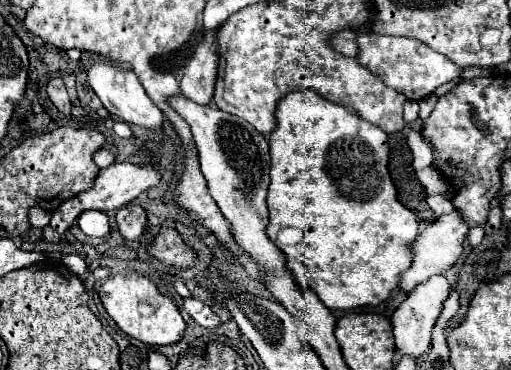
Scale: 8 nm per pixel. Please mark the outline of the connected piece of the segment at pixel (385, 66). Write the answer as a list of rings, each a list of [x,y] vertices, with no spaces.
[[[358,35],[358,45],[360,45],[360,55],[358,61],[364,63],[372,73],[380,75],[388,87],[398,89],[412,101],[420,101],[428,97],[438,85],[450,83],[454,79],[460,79],[462,67],[458,67],[454,61],[450,61],[446,55],[434,51],[420,39],[412,37],[386,37],[386,35]]]

